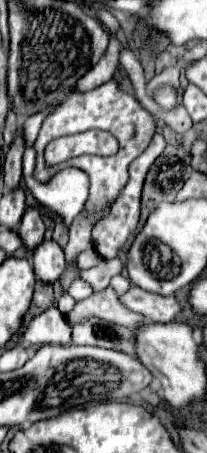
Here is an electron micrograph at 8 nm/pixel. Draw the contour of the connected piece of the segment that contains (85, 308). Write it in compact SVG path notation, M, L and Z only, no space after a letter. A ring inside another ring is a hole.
M106 287L104 291L98 291L94 295L90 295L84 301L78 301L74 311L70 311L66 315L68 323L74 323L76 319L82 317L90 317L90 315L98 315L104 321L112 321L130 329L138 329L140 325L144 325L142 315L136 315L134 311L128 311L128 307L124 307L120 303L118 293L112 287Z

